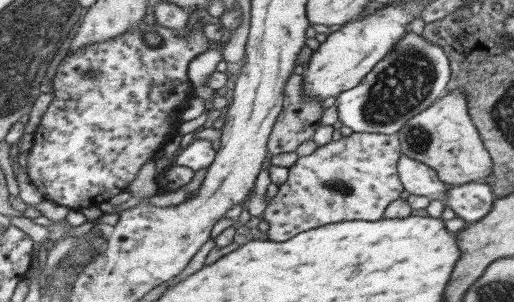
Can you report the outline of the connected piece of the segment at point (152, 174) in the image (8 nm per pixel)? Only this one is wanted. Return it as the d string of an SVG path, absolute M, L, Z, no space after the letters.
M149 159L139 167L134 179L126 185L126 191L130 193L131 197L124 203L113 205L110 213L132 208L143 198L154 195L158 189L155 183L156 177L155 162Z

